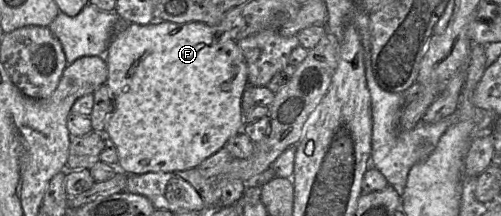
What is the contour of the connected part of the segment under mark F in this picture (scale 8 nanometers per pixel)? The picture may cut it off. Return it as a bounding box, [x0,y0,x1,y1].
[104,18,248,175]

